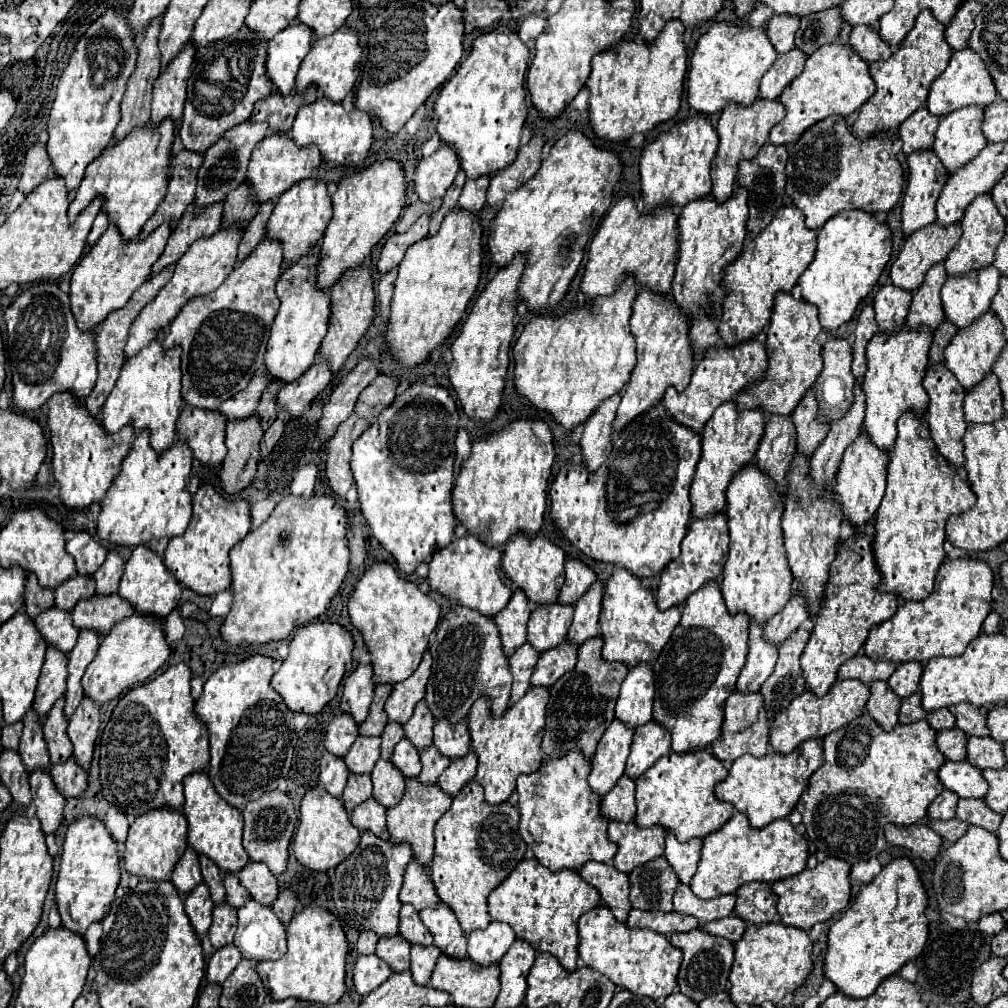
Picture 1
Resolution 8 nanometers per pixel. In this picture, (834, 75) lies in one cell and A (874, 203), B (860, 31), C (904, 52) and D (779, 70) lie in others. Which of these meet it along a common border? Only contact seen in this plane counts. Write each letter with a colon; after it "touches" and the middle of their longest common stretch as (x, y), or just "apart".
A: touches (816, 123)
B: touches (858, 53)
C: touches (875, 86)
D: touches (794, 77)

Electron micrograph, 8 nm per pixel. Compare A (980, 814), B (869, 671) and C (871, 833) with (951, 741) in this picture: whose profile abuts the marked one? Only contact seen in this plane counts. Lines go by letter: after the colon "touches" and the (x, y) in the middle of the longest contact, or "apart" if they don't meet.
A: apart
B: apart
C: touches (938, 747)

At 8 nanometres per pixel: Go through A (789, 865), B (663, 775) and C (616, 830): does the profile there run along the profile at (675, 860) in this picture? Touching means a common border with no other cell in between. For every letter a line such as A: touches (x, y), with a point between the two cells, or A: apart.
A: touches (697, 862)
B: touches (682, 841)
C: touches (664, 843)

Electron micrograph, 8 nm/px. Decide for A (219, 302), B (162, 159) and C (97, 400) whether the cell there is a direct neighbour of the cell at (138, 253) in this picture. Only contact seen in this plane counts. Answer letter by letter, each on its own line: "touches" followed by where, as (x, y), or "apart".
A: apart
B: touches (121, 233)
C: touches (126, 303)

